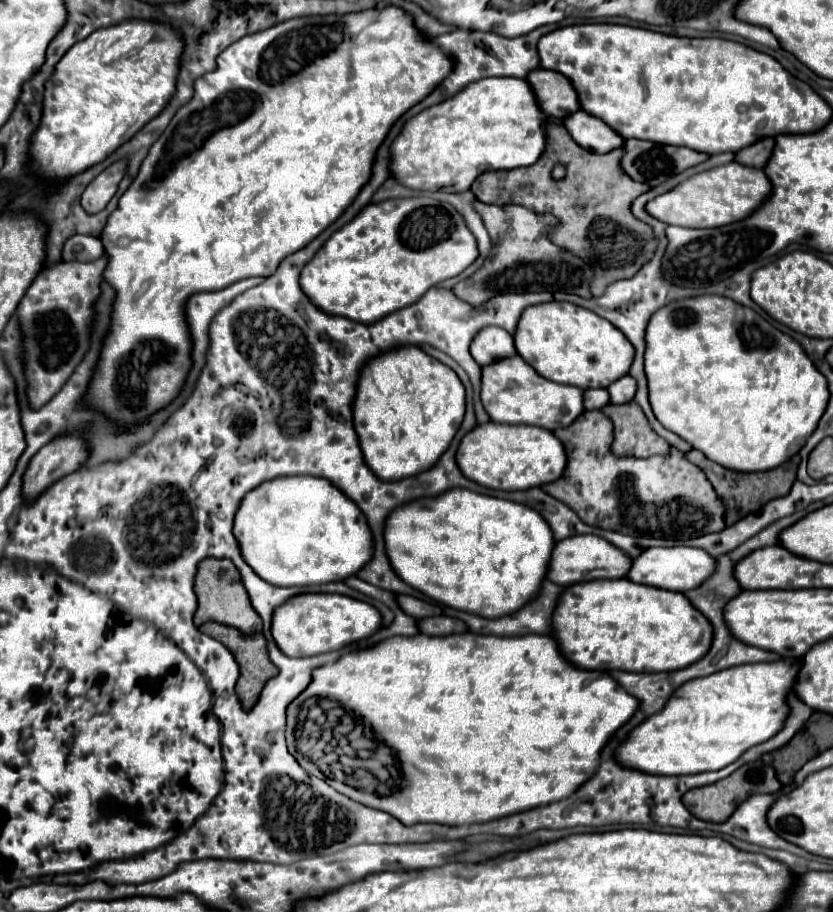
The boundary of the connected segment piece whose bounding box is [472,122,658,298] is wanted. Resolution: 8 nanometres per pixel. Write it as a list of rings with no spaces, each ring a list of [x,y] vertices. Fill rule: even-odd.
[[[546,122],[544,130],[546,148],[532,166],[484,172],[478,176],[478,180],[474,180],[472,192],[480,202],[486,204],[520,204],[536,214],[556,216],[558,226],[550,232],[550,240],[556,246],[562,246],[588,262],[598,252],[598,274],[594,274],[594,280],[590,282],[590,292],[594,298],[598,298],[614,280],[634,276],[656,250],[658,242],[652,228],[630,214],[632,200],[650,186],[630,180],[622,168],[618,168],[618,150],[610,150],[606,154],[588,152],[572,142],[560,122]],[[556,162],[566,166],[566,176],[560,182],[550,178],[550,170]]]

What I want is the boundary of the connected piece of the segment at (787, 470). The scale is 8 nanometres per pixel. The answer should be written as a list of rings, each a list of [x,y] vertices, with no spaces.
[[[694,450],[690,454],[686,454],[686,458],[696,464],[698,468],[704,470],[706,478],[712,482],[716,494],[722,498],[724,506],[726,506],[726,524],[732,526],[736,524],[740,518],[758,512],[764,508],[764,504],[768,504],[772,498],[780,498],[786,496],[786,492],[790,492],[792,484],[796,482],[796,470],[798,470],[798,458],[788,460],[786,464],[782,464],[782,468],[774,468],[770,472],[756,472],[756,474],[744,474],[744,472],[734,472],[734,470],[726,470],[720,464],[708,460],[702,452]]]

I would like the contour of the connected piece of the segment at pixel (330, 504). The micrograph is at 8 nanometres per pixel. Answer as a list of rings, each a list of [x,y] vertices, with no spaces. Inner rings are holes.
[[[280,476],[248,492],[236,512],[234,536],[250,568],[274,586],[344,582],[374,556],[372,530],[356,502],[332,482],[312,476]]]

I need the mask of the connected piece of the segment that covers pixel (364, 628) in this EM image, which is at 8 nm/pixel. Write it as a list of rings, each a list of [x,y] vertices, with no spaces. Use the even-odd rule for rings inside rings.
[[[300,594],[274,612],[272,636],[286,656],[302,658],[342,650],[352,642],[370,638],[382,626],[382,614],[366,602],[342,594]]]

